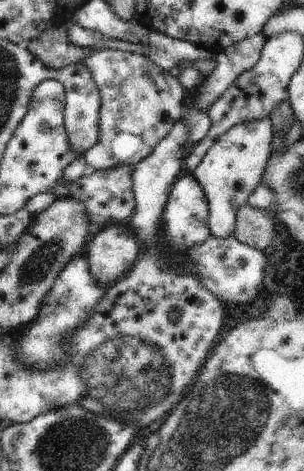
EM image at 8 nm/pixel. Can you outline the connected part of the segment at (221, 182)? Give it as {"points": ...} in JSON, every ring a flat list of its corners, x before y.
{"points":[[269,115,259,120,236,124,212,144,200,165,191,173,206,196,212,236,227,238,235,232,237,211,247,203,248,197,261,183,271,156,274,132]]}

